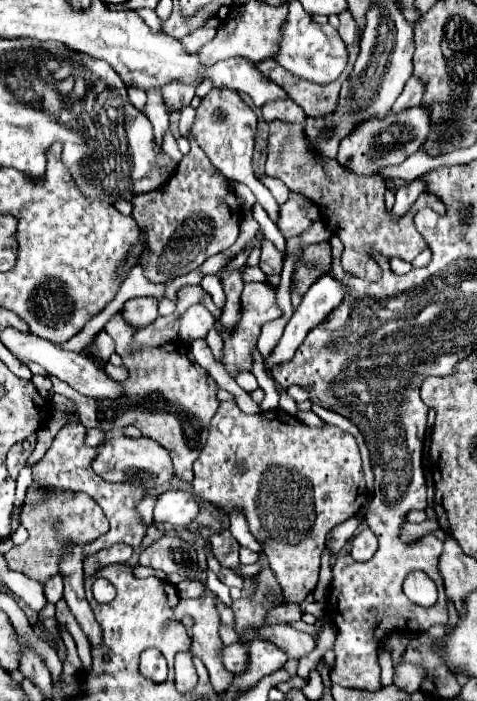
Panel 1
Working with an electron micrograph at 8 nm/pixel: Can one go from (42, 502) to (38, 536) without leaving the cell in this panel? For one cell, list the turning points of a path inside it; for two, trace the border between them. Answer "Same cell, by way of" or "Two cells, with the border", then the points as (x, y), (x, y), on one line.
Same cell, by way of (49, 521)

